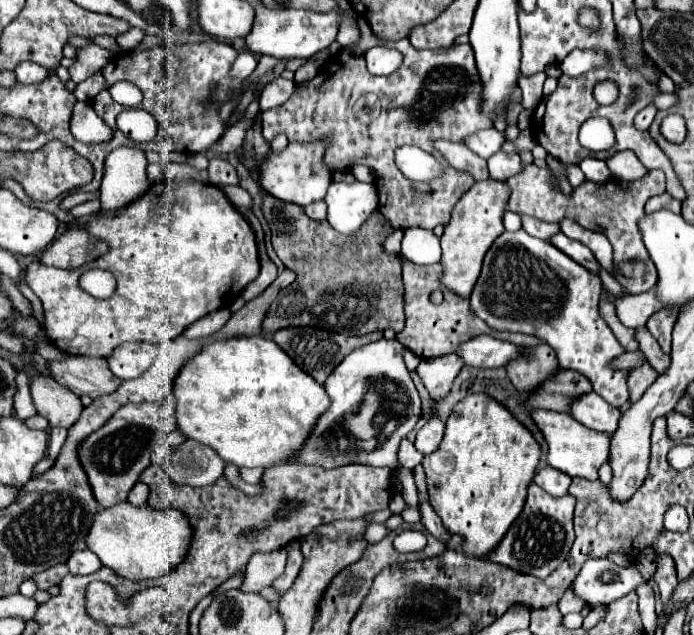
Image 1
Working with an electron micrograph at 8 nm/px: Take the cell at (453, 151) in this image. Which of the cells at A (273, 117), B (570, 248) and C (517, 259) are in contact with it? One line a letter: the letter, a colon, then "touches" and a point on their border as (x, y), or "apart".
A: touches (445, 140)
B: apart
C: apart

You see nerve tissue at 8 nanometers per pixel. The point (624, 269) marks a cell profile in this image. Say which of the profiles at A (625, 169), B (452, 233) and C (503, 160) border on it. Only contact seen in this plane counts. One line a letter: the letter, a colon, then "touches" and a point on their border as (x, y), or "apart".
A: touches (630, 180)
B: touches (508, 194)
C: touches (515, 175)

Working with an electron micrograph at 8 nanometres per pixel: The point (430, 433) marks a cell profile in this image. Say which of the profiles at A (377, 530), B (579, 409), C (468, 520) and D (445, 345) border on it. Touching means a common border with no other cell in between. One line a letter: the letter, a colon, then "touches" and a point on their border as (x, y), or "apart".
A: apart
B: apart
C: touches (439, 443)
D: apart

